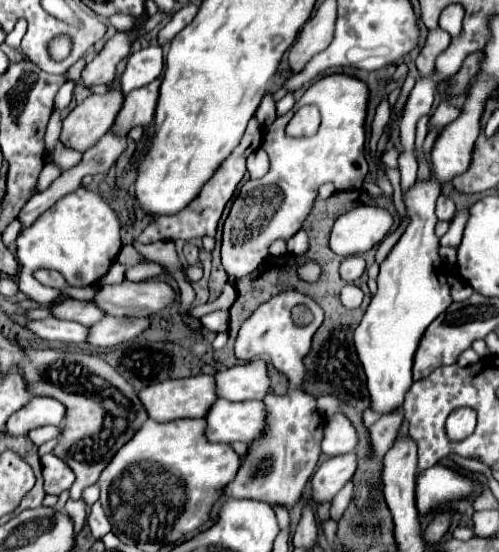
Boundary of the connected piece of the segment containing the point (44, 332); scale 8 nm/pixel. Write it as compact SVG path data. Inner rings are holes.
M56 317L26 321L24 325L36 337L46 341L62 341L62 343L82 343L88 337L88 327L74 321L60 321Z

